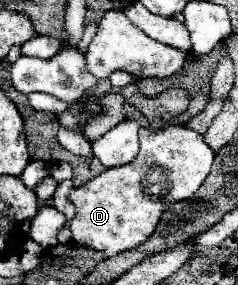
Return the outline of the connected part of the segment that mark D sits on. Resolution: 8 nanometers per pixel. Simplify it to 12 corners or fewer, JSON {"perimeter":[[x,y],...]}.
{"perimeter":[[140,129],[132,163],[68,193],[72,239],[106,257],[154,233],[212,161],[200,133]]}

